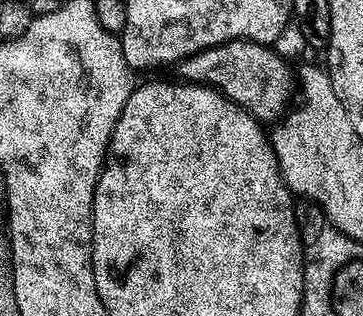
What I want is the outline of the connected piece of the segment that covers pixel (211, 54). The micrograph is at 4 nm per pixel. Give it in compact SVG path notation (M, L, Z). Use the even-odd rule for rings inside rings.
M245 38L223 42L221 46L206 48L194 56L185 58L179 63L178 70L183 81L219 90L261 124L279 123L289 109L288 101L292 98L292 90L294 94L294 70L284 63L283 56L271 45L247 42Z

